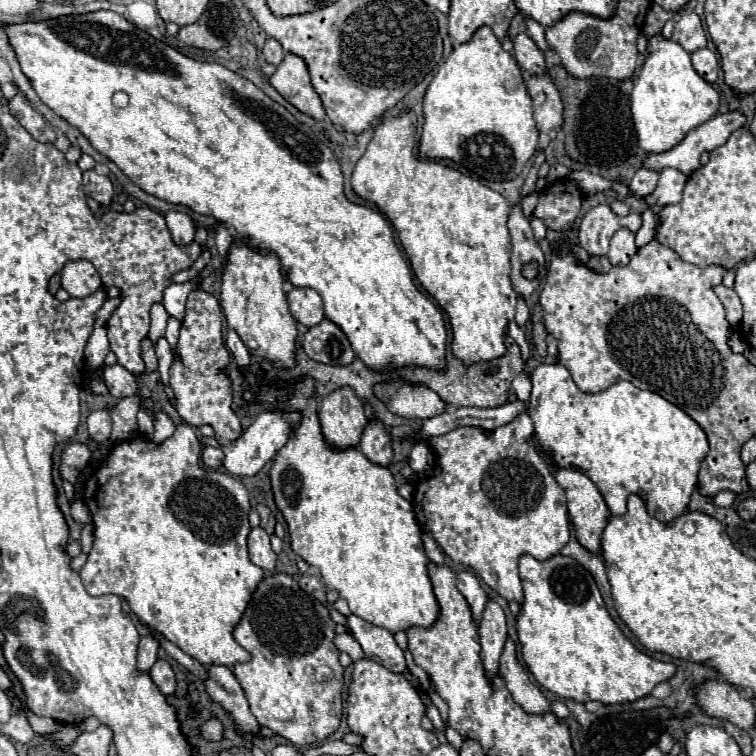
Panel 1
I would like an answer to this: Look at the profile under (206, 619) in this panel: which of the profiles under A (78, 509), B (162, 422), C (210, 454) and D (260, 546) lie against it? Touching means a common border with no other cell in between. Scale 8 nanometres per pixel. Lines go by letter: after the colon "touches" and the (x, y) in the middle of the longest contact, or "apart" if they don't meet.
A: touches (88, 509)
B: touches (165, 439)
C: touches (205, 466)
D: touches (248, 553)

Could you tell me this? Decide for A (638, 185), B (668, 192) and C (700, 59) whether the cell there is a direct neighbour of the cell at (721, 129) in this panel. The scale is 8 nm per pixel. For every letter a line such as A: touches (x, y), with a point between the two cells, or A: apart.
A: touches (650, 168)
B: touches (676, 169)
C: apart

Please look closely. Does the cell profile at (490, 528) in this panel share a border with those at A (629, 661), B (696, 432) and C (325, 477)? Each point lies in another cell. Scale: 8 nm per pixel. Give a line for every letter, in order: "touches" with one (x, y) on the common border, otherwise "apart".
A: touches (519, 571)
B: touches (533, 434)
C: touches (415, 517)

